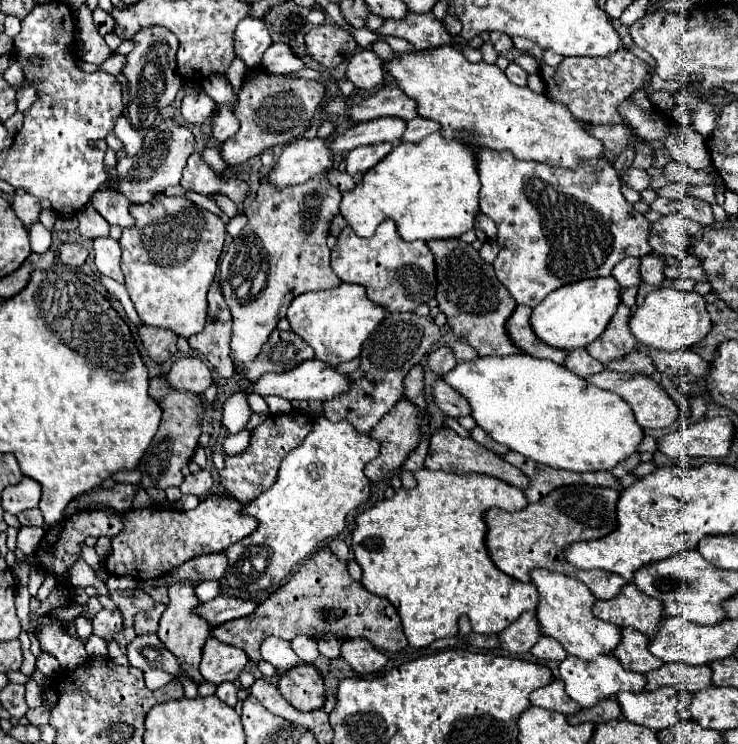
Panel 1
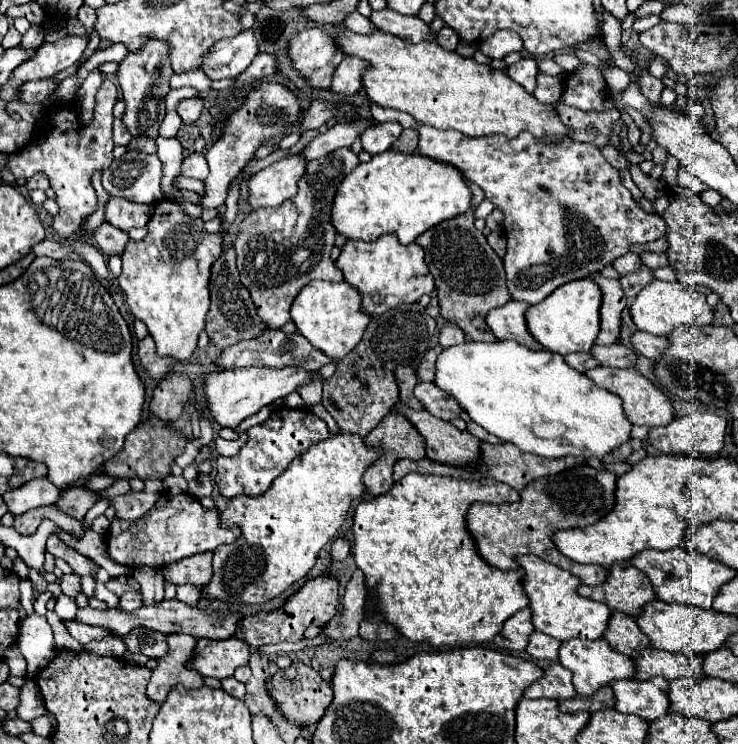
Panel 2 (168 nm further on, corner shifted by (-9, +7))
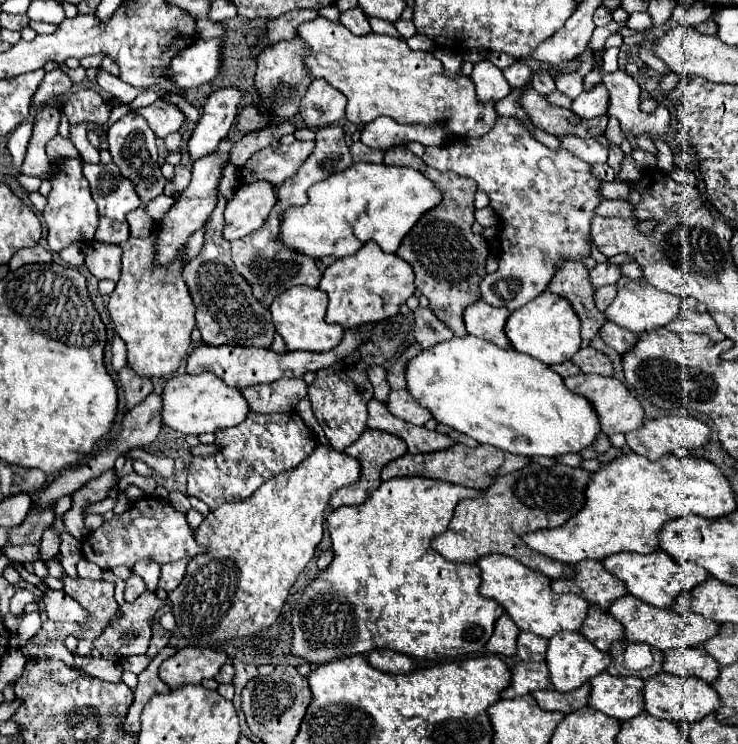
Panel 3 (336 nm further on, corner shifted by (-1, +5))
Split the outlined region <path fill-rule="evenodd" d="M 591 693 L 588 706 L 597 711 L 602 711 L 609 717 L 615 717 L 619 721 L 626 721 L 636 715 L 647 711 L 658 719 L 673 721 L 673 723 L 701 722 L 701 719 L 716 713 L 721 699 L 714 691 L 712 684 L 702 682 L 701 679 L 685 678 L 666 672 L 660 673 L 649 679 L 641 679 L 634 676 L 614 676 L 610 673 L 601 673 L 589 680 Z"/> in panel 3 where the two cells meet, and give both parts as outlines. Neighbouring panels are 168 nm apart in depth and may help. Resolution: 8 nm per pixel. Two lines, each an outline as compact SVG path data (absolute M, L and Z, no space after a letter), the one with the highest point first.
M606 672L596 675L589 683L589 707L621 722L645 711L645 680L641 677L614 676Z
M666 672L645 680L643 697L645 698L645 711L647 713L658 719L673 721L673 723L701 722L704 717L716 713L718 706L721 705L721 699L717 691L714 691L712 684L702 682L701 679L685 678Z

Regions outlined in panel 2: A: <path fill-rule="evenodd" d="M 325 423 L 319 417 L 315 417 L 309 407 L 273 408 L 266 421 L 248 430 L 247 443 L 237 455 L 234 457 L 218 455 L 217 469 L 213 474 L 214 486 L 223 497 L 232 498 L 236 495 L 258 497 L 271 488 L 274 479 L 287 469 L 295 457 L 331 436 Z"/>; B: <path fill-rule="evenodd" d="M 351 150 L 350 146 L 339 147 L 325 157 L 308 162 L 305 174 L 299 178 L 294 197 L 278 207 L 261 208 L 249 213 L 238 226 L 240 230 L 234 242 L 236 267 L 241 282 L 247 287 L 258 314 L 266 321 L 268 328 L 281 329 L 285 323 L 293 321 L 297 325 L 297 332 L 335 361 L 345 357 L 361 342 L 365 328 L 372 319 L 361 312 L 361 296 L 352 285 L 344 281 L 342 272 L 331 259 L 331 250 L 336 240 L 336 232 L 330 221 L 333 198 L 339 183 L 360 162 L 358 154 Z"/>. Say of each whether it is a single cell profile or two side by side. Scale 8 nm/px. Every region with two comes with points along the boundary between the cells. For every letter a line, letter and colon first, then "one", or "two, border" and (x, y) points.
A: one
B: two, border (343, 280), (338, 282), (322, 279), (311, 280), (294, 297), (290, 304), (290, 320)

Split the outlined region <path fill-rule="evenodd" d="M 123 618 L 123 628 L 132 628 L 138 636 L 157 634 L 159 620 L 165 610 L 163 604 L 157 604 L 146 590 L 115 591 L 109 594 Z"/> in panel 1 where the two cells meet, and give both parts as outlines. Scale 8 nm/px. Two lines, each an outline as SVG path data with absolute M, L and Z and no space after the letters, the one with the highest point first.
M140 588L115 591L109 594L109 598L115 602L120 610L123 618L123 628L134 627L136 614L152 611L157 603L146 590Z
M157 604L148 612L139 612L135 616L134 631L138 636L142 634L157 634L159 630L159 620L161 614L164 612L165 606L163 604Z

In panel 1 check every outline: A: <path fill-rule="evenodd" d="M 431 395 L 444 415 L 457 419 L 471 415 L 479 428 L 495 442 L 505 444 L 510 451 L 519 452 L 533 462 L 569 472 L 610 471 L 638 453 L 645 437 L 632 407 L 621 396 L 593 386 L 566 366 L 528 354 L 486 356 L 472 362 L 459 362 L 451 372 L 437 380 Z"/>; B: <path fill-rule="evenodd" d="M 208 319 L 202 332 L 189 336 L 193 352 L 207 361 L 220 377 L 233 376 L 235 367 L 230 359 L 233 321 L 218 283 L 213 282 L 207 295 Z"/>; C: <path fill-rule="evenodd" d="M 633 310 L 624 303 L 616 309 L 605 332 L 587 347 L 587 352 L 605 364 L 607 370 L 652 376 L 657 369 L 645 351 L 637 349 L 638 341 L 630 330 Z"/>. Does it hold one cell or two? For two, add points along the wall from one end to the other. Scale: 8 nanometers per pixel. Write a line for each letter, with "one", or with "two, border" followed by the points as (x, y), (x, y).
A: two, border (442, 379), (465, 398), (471, 408), (471, 414)
B: one
C: two, border (637, 350), (631, 351), (617, 360), (609, 361), (605, 365)

